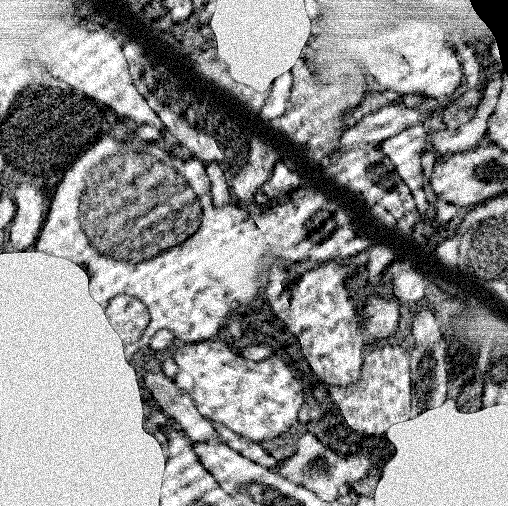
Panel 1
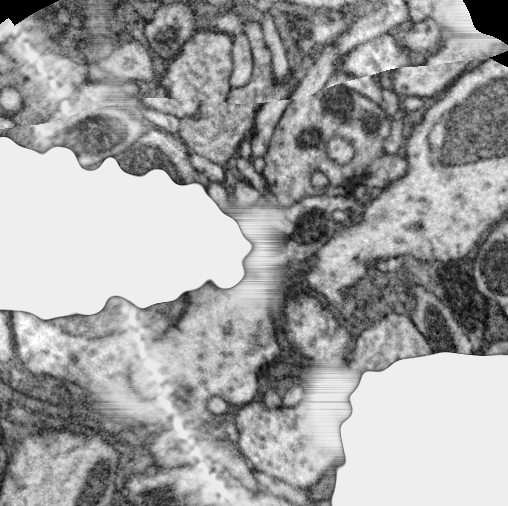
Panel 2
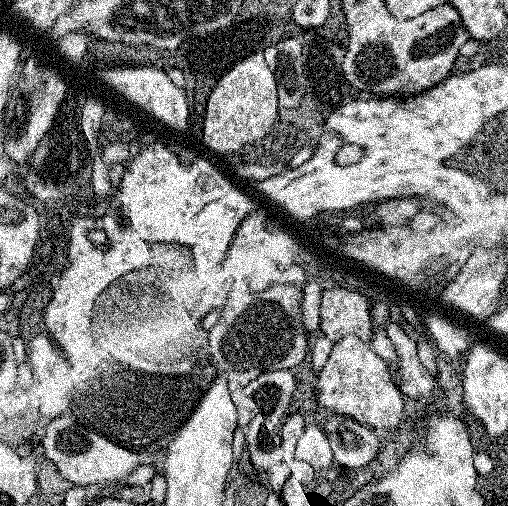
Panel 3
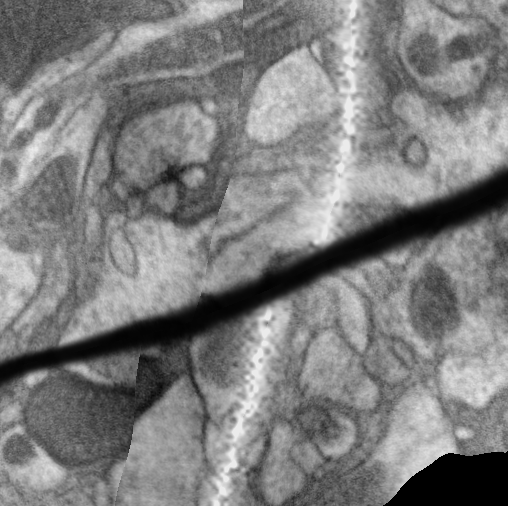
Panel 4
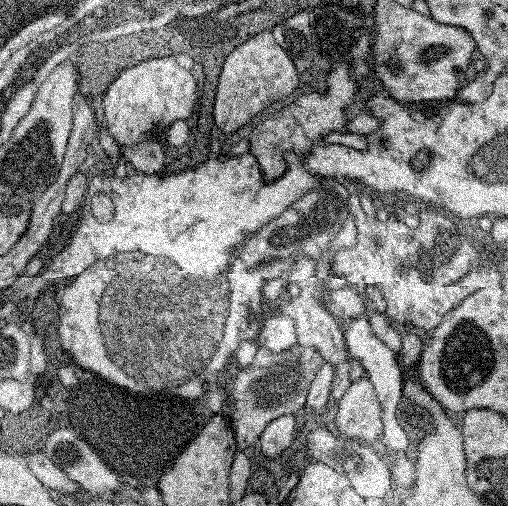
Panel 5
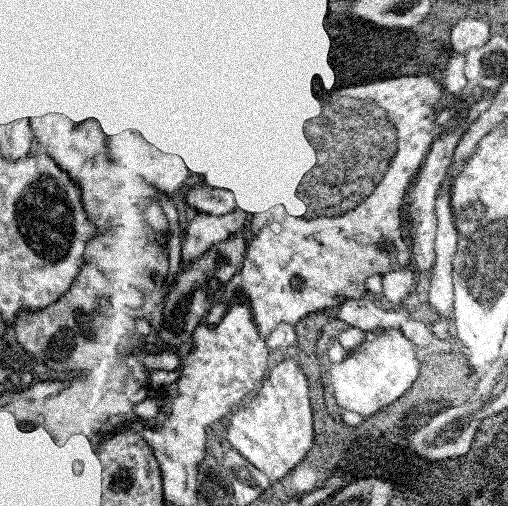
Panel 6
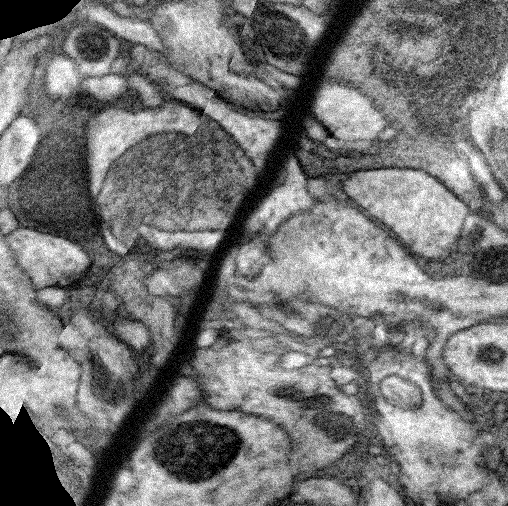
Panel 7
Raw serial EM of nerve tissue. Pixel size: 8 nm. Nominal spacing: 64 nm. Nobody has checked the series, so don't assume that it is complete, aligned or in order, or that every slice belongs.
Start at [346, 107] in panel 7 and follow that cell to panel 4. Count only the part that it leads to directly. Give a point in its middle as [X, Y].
[158, 144]

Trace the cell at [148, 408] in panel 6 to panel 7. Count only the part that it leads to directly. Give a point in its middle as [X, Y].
[418, 353]

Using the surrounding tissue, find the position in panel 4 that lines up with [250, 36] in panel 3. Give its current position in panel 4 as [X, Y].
[293, 28]

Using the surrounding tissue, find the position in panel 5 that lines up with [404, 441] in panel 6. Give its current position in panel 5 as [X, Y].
[150, 22]

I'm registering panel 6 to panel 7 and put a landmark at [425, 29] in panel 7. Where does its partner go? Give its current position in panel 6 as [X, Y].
[455, 440]

